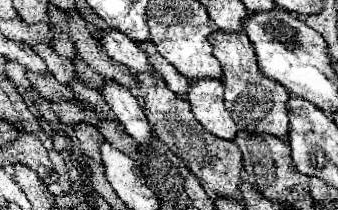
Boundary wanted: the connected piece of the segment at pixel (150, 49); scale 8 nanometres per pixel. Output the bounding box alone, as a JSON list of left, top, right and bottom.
[139,40,189,98]

